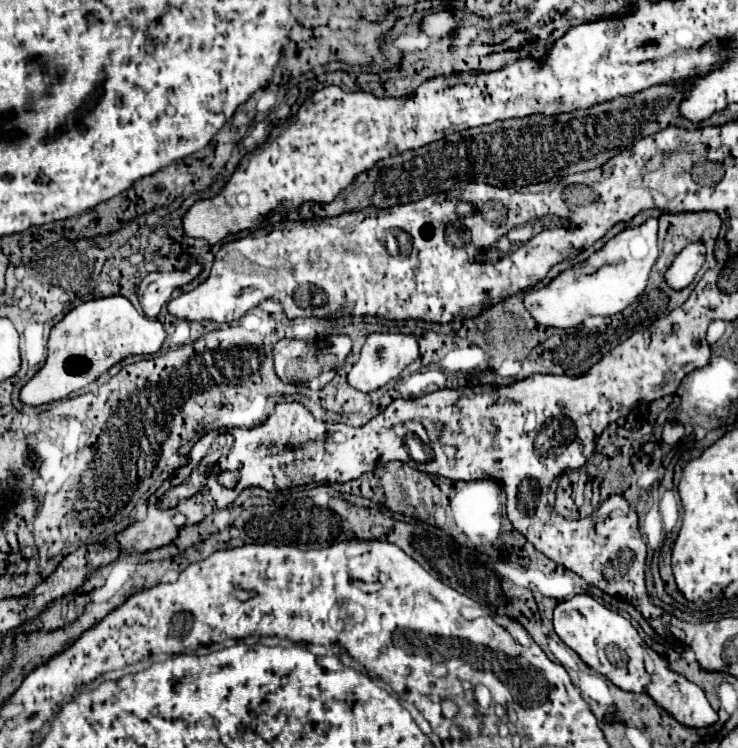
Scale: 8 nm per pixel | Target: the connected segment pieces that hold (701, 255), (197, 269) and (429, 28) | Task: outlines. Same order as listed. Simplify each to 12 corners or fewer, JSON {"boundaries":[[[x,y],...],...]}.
{"boundaries":[[[689,242],[665,272],[673,290],[687,288],[705,262],[703,242]],[[203,264],[153,272],[143,278],[139,304],[151,318],[175,288],[193,282]],[[451,12],[425,16],[421,28],[443,38],[457,28]]]}

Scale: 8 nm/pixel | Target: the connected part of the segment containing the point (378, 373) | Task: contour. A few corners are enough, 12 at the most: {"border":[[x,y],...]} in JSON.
{"border":[[371,334],[347,382],[373,392],[419,356],[411,334]]}

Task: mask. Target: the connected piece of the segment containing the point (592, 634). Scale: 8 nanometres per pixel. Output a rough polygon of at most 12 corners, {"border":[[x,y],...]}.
{"border":[[589,594],[553,626],[589,668],[679,724],[719,720],[699,686]]}

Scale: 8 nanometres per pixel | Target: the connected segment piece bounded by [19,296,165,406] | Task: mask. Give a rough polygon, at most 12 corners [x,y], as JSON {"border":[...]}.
{"border":[[127,298],[73,308],[21,402],[67,398],[165,342]]}

